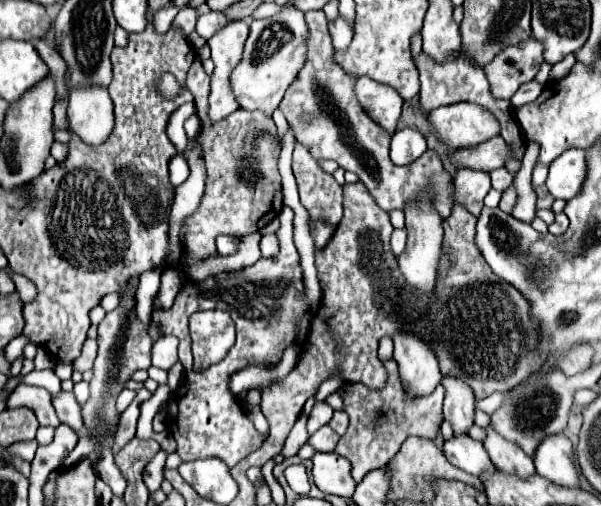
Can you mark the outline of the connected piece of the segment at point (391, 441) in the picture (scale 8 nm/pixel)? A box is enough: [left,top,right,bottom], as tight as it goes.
[336,360,444,482]

